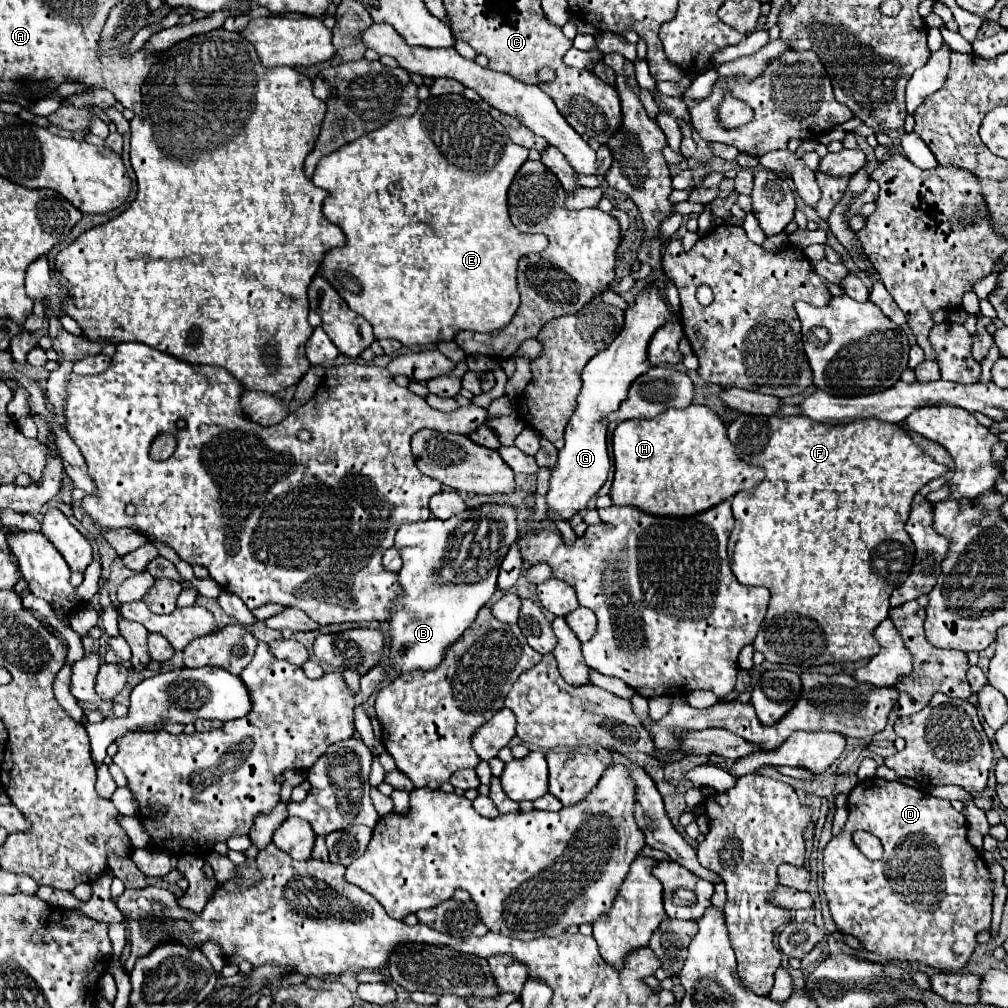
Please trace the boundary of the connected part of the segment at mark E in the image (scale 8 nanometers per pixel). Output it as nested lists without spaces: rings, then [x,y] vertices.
[[[444,94],[444,96],[430,96],[428,100],[420,102],[420,108],[414,116],[396,118],[394,122],[342,146],[340,150],[328,154],[326,158],[318,162],[312,182],[318,188],[324,188],[328,192],[322,212],[332,224],[340,226],[342,232],[346,234],[346,246],[330,250],[324,256],[320,272],[338,290],[338,294],[346,300],[346,304],[372,324],[376,340],[394,338],[402,342],[404,346],[416,346],[416,344],[426,346],[426,344],[442,342],[442,340],[450,342],[454,340],[454,334],[460,330],[492,332],[506,326],[512,320],[514,312],[520,306],[520,292],[516,284],[518,260],[530,252],[542,252],[548,246],[548,238],[544,234],[522,234],[510,222],[506,194],[508,194],[508,186],[512,184],[514,174],[528,160],[528,150],[514,144],[508,136],[506,136],[506,148],[504,148],[504,136],[506,136],[506,130],[502,128],[502,124],[490,118],[488,112],[480,108],[476,102],[466,100],[462,94]]]

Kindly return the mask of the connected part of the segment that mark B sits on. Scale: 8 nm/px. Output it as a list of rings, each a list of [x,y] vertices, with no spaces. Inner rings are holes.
[[[482,504],[474,510],[466,510],[448,520],[426,520],[418,524],[404,524],[394,546],[400,550],[404,560],[402,570],[398,572],[404,596],[394,602],[392,612],[392,642],[390,642],[390,670],[400,676],[412,670],[430,670],[442,662],[448,644],[458,640],[462,632],[474,622],[478,610],[486,606],[496,592],[498,568],[518,538],[518,518],[516,508],[510,504]]]

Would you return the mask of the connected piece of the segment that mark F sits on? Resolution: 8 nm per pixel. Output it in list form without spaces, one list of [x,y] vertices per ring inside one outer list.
[[[744,414],[728,424],[728,438],[736,448],[736,456],[752,466],[760,466],[766,472],[766,478],[752,490],[738,492],[732,498],[732,512],[736,526],[730,534],[730,552],[732,552],[732,572],[740,584],[746,586],[764,586],[770,590],[770,606],[768,614],[762,622],[762,628],[754,640],[754,648],[760,650],[768,662],[776,664],[796,664],[796,666],[820,666],[820,664],[836,664],[836,662],[858,662],[862,658],[874,658],[880,652],[880,644],[874,638],[874,630],[882,620],[886,620],[890,604],[890,592],[906,580],[912,560],[914,560],[914,544],[904,530],[906,518],[910,514],[910,504],[914,494],[926,486],[930,480],[944,476],[948,468],[944,464],[934,462],[918,444],[912,442],[910,434],[900,426],[878,422],[878,420],[856,420],[846,426],[832,426],[812,422],[806,416],[754,416]]]

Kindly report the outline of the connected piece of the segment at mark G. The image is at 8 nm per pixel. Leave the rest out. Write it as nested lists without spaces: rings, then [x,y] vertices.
[[[650,284],[642,288],[636,296],[632,308],[626,310],[626,324],[618,338],[600,354],[596,354],[582,372],[582,390],[578,394],[576,408],[568,420],[564,438],[566,444],[558,454],[558,466],[552,470],[550,490],[546,496],[546,504],[550,512],[560,514],[564,520],[570,520],[572,514],[586,508],[586,502],[602,488],[610,470],[610,456],[608,456],[608,414],[618,410],[618,406],[626,400],[628,388],[636,376],[642,376],[650,370],[648,362],[648,342],[652,334],[664,322],[676,322],[676,314],[668,310],[666,302],[660,296],[660,290]]]

